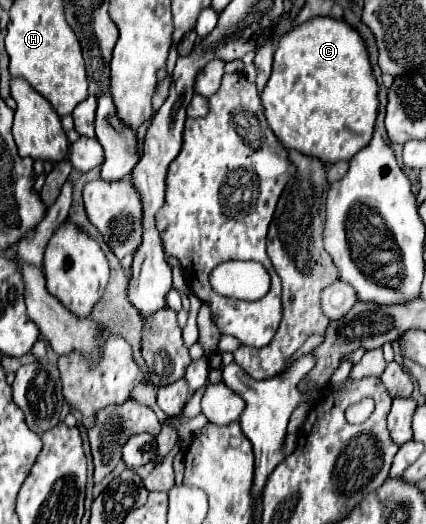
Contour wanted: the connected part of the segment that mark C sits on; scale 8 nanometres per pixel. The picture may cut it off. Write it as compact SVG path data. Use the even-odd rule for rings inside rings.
M313 18L295 26L279 40L273 72L261 92L261 102L271 130L287 150L315 156L325 164L351 160L361 148L369 144L379 106L377 82L361 36L345 20L335 18Z

